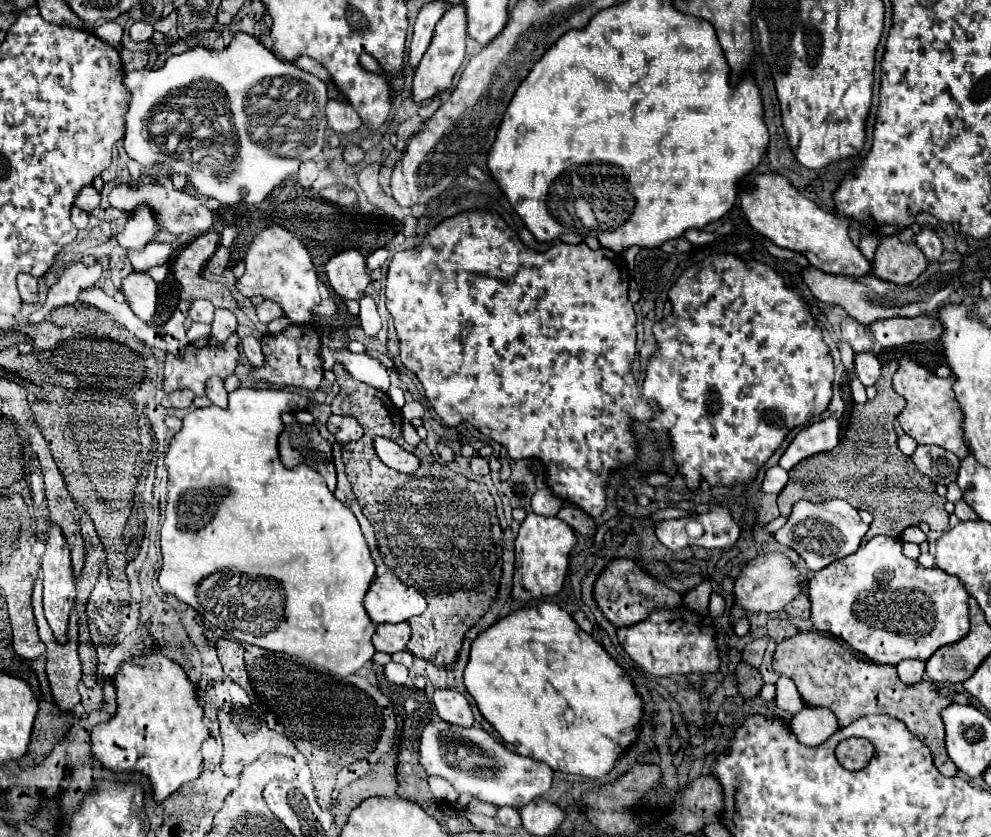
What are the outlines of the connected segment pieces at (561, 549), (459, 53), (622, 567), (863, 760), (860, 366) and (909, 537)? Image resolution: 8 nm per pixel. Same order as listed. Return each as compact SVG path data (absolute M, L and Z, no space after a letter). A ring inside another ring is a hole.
M530 513L524 523L520 525L518 537L516 537L516 551L520 555L518 561L518 571L522 575L518 585L512 589L512 597L516 601L532 601L532 599L542 599L542 597L552 597L556 595L566 579L568 571L568 555L572 547L576 545L576 535L570 525L566 525L558 517L542 517L536 513Z
M464 3L452 5L444 17L438 21L432 43L428 47L428 51L424 53L420 65L416 67L414 73L414 81L412 81L412 97L414 101L428 101L434 95L446 91L452 87L452 79L454 73L458 71L458 67L464 61L464 49L466 49L466 7Z
M612 559L606 563L602 573L598 575L594 583L594 601L598 609L604 613L604 617L616 625L616 627L628 627L636 625L652 615L652 611L658 609L670 609L678 607L682 603L682 597L668 589L666 585L652 579L648 573L642 573L642 569L632 559Z
M862 739L844 741L838 747L838 761L846 769L862 769L862 767L866 767L870 757L872 757L872 745L868 741L862 741ZM840 751L844 751L846 755L840 755Z
M860 353L860 355L856 355L854 369L856 369L856 377L866 387L874 385L876 379L880 377L880 361L872 353Z
M912 526L903 531L901 534L901 540L904 542L919 544L921 541L926 541L927 537L918 526Z

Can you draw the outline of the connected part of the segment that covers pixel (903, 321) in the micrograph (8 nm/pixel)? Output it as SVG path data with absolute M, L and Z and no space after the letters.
M930 315L918 317L896 317L896 319L878 319L870 325L872 337L882 347L898 347L908 343L926 343L940 337L940 323Z

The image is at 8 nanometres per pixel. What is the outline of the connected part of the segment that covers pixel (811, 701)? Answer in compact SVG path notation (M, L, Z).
M798 633L778 643L772 669L796 683L806 705L830 709L836 715L840 727L848 727L856 719L872 713L882 713L904 721L906 727L932 751L934 765L944 777L954 777L958 773L956 765L946 753L944 723L940 719L940 711L950 705L950 699L942 697L934 683L920 681L916 687L906 687L906 683L900 683L896 667L858 659L852 651L838 645L838 641L818 633Z

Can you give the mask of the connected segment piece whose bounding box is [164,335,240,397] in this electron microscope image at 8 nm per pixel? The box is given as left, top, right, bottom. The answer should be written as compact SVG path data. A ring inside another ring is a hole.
M232 335L232 343L190 343L182 357L166 355L166 373L164 373L164 391L172 393L176 389L190 389L194 395L204 395L204 383L208 377L218 375L226 379L238 367L238 335Z

